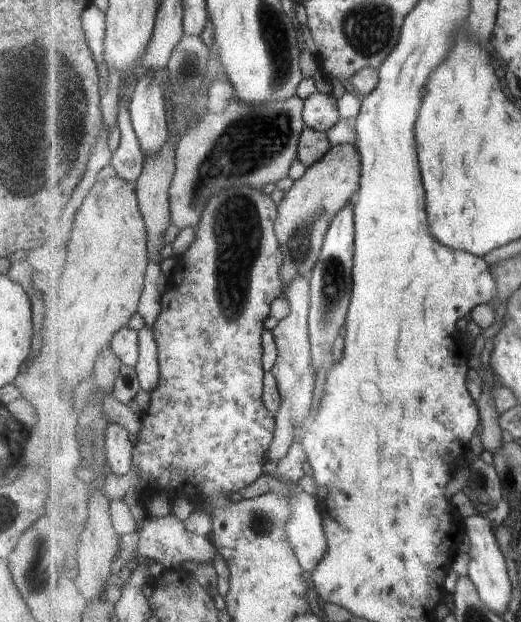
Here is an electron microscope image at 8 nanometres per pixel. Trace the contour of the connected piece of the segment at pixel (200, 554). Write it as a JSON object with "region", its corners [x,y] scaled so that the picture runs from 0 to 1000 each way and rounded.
{"region":[[[282,828],[269,859],[269,887],[265,891],[292,904],[311,905],[317,915],[347,916],[363,900],[411,902],[418,891],[418,883],[411,878],[405,863],[378,859],[374,854],[367,855],[353,836],[332,833],[326,828],[313,833]]]}

